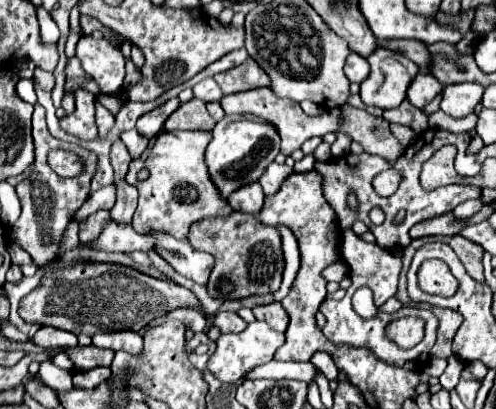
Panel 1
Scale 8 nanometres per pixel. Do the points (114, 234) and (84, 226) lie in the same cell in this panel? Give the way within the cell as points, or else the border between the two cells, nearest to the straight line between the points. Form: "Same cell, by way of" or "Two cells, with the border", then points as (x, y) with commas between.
Two cells, with the border (92, 244), (96, 242), (96, 240), (98, 240), (99, 235), (102, 233), (105, 224), (112, 220)

